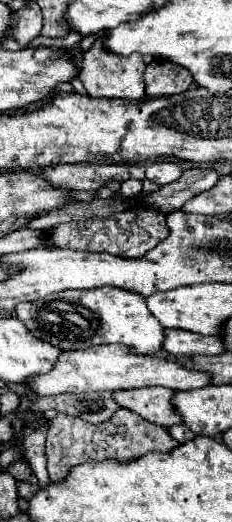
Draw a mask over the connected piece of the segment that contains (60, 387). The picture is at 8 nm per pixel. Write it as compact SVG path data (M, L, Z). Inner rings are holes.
M105 344L93 346L87 350L71 350L63 352L55 364L55 368L47 374L33 376L27 380L31 390L39 396L55 396L61 392L95 392L95 390L129 390L141 386L167 386L173 390L193 390L201 386L209 386L209 376L205 372L195 372L177 364L169 358L145 356L133 352L133 348L125 348L121 344Z

